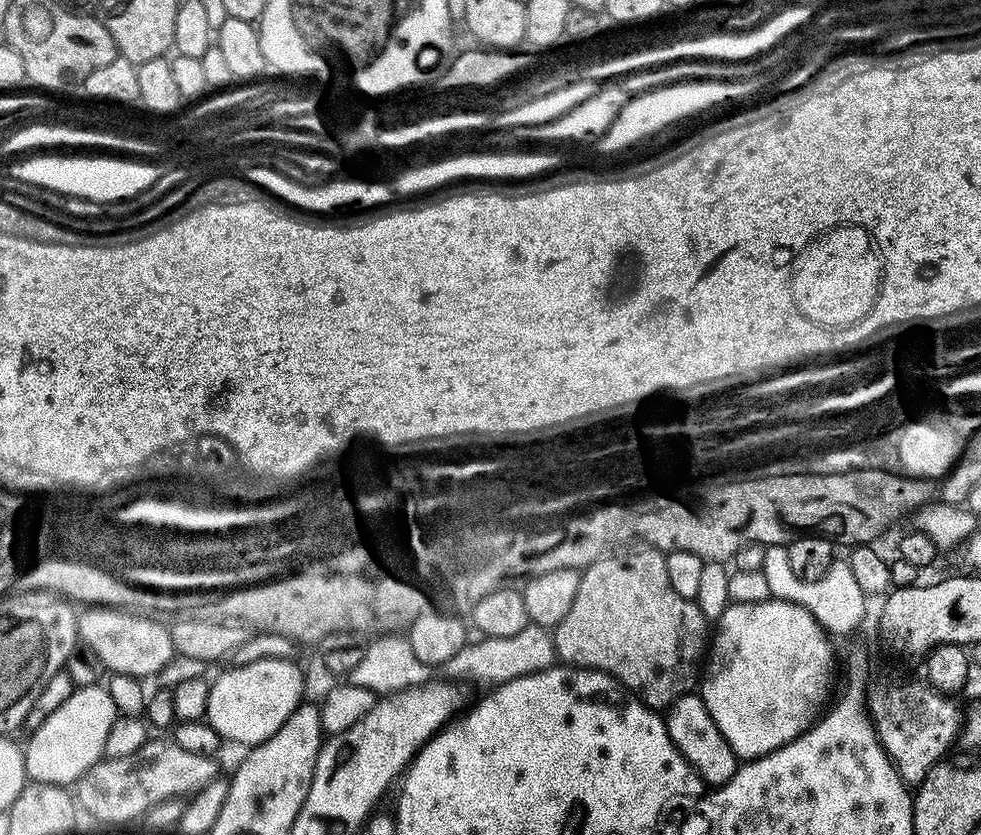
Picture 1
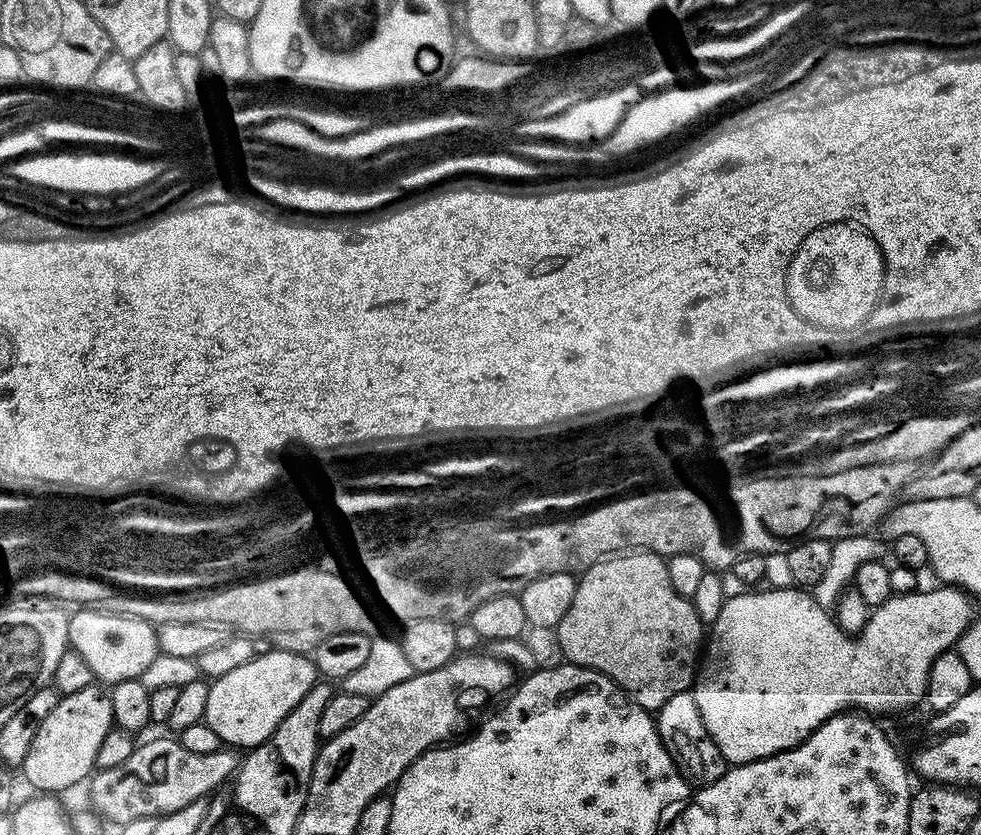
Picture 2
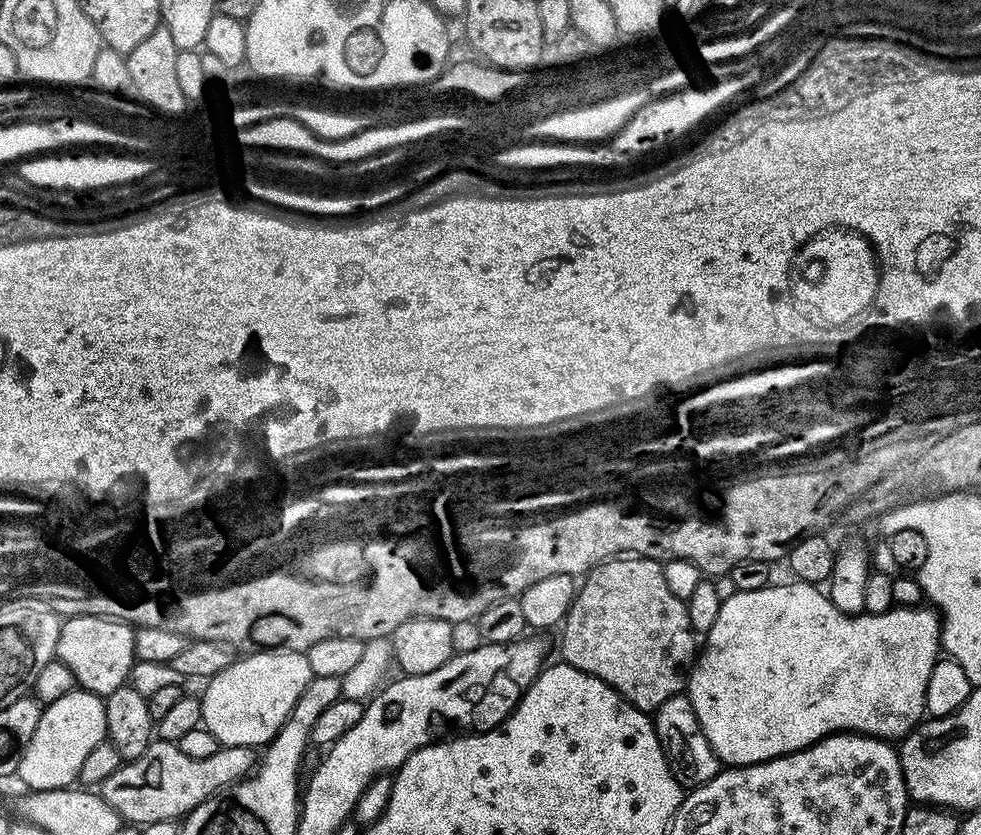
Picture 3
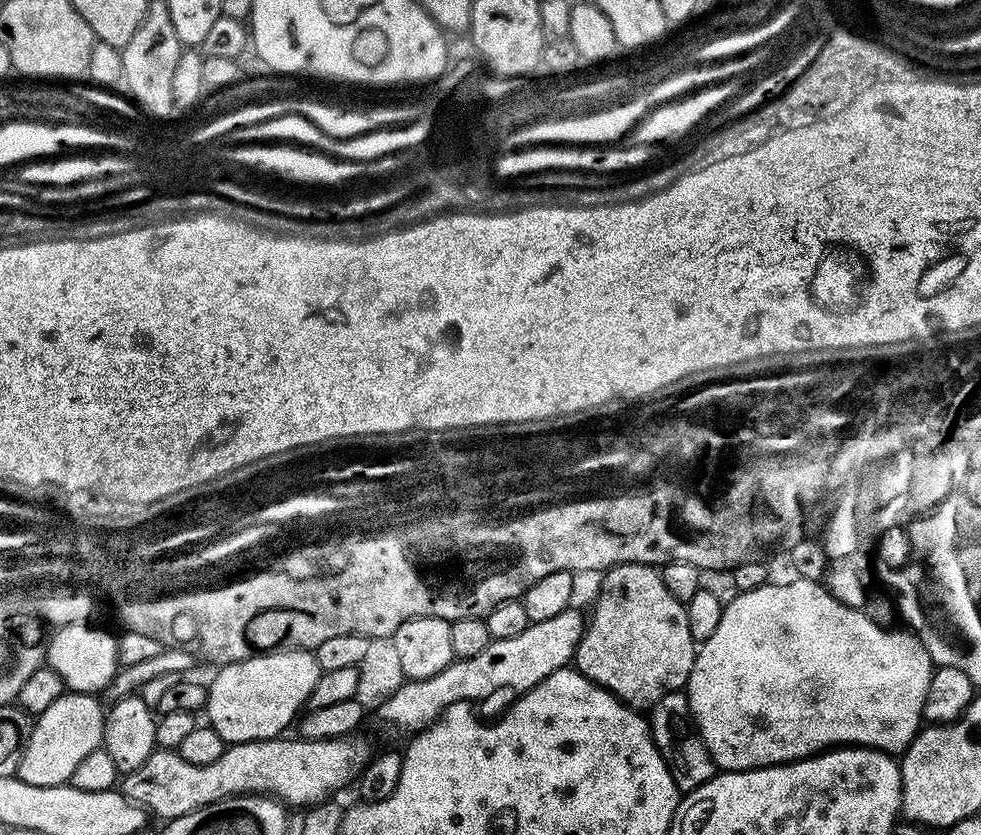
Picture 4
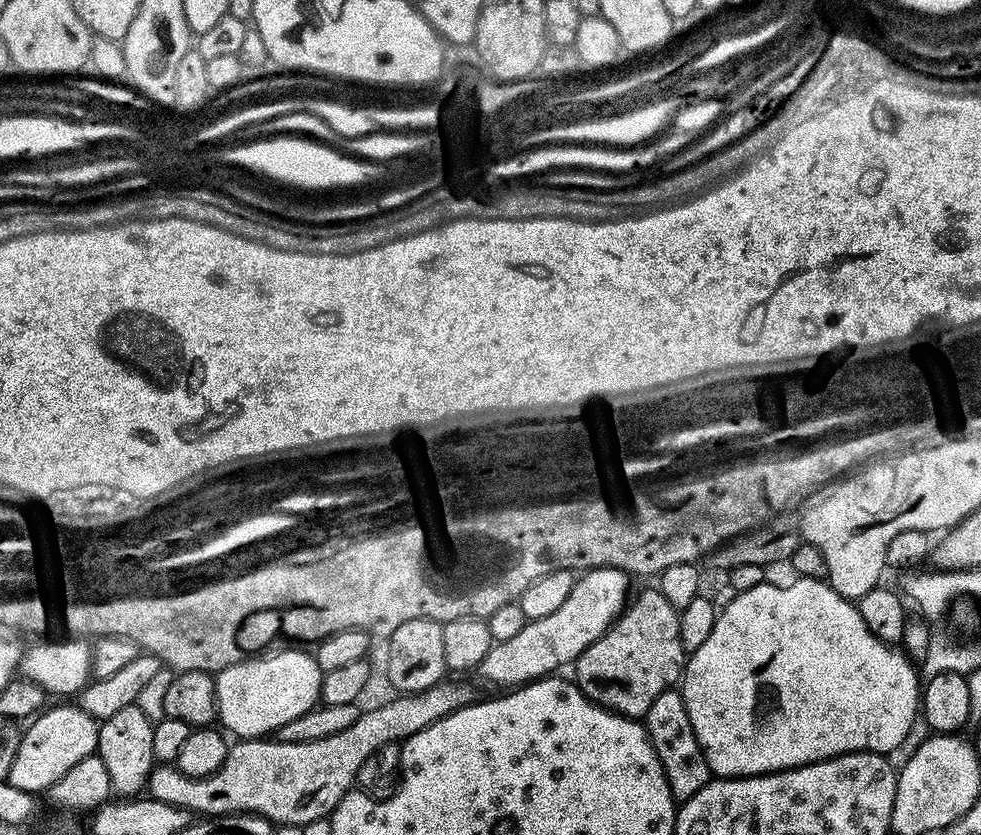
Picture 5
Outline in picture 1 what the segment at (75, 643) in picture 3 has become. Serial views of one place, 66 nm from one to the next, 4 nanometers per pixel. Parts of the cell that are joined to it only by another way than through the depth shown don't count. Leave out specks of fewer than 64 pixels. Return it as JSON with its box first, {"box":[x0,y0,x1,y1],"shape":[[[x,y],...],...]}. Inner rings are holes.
{"box":[76,606,174,678],"shape":[[[92,606],[79,613],[76,630],[83,646],[93,652],[101,665],[104,663],[109,668],[109,673],[152,678],[171,663],[174,657],[169,629],[152,620],[155,619],[128,610]]]}

